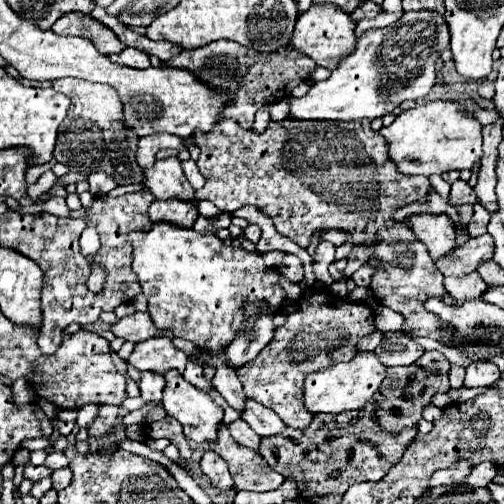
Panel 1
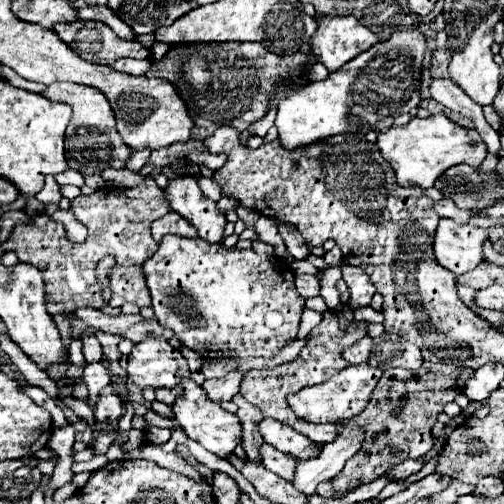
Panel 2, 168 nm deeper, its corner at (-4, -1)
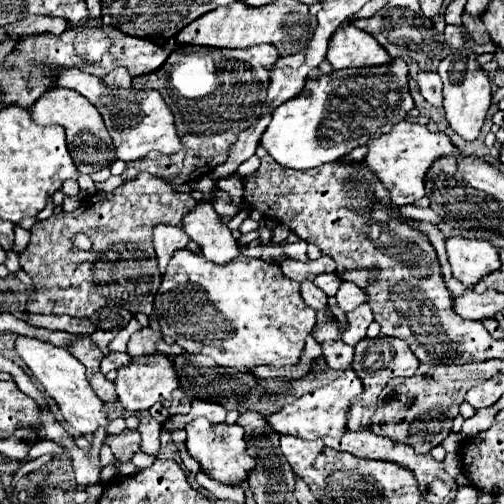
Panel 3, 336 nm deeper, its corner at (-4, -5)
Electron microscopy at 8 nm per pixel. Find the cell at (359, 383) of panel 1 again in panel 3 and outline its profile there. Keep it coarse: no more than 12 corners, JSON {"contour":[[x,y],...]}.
{"contour":[[349,368],[269,418],[279,434],[339,438],[363,382]]}

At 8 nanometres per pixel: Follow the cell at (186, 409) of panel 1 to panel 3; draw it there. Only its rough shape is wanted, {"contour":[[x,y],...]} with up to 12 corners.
{"contour":[[195,418],[187,450],[223,484],[247,480],[253,458],[239,424]]}

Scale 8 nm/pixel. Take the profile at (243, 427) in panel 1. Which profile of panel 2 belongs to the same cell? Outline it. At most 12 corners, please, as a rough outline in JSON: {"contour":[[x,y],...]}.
{"contour":[[261,448],[263,466],[293,482],[297,460],[277,452]]}

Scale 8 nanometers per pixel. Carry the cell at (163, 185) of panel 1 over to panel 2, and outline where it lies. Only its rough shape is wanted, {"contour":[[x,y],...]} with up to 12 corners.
{"contour":[[195,178],[171,180],[165,198],[209,244],[223,242],[225,214]]}

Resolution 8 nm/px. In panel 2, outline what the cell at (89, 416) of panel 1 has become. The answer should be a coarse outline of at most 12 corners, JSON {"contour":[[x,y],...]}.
{"contour":[[101,362],[85,366],[89,406],[95,408],[99,392],[111,382]]}

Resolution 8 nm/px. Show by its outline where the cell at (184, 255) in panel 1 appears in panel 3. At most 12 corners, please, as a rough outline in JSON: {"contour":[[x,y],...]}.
{"contour":[[177,250],[163,336],[221,368],[293,366],[315,310],[277,262]]}

